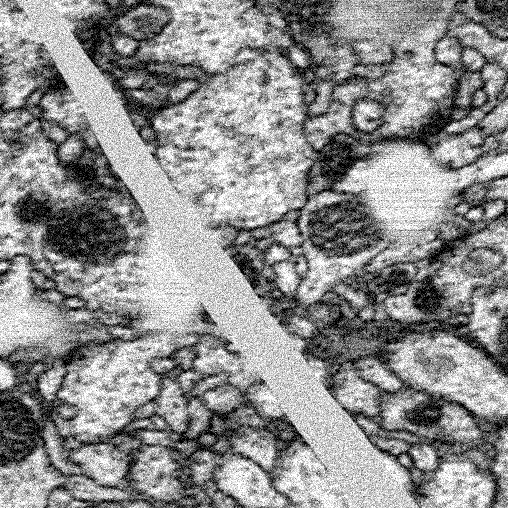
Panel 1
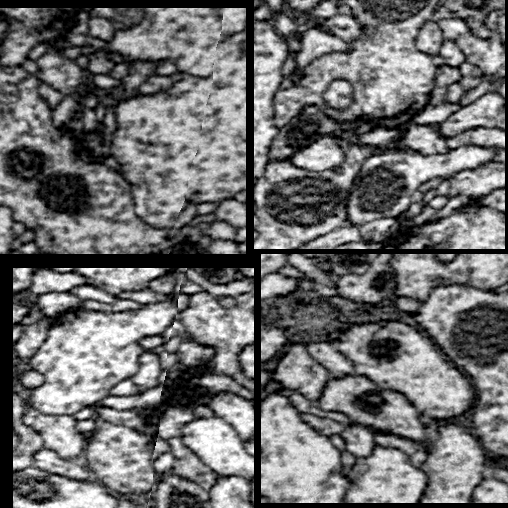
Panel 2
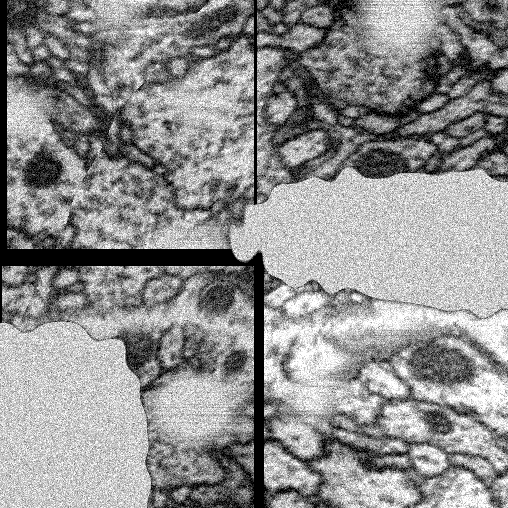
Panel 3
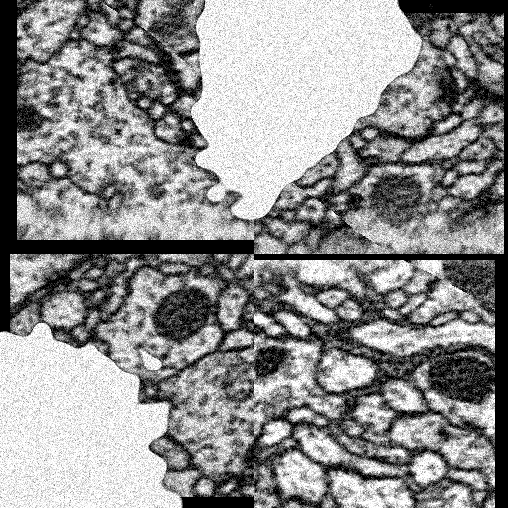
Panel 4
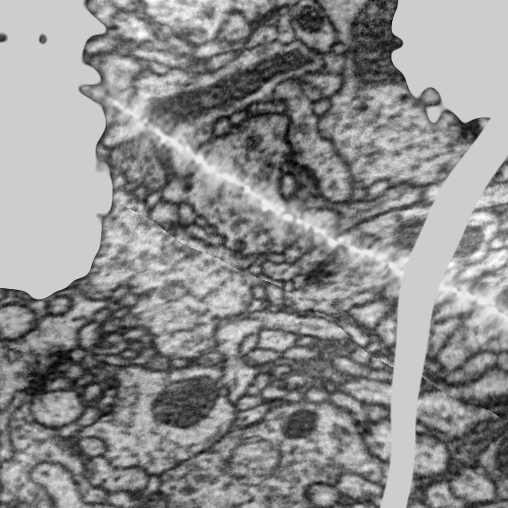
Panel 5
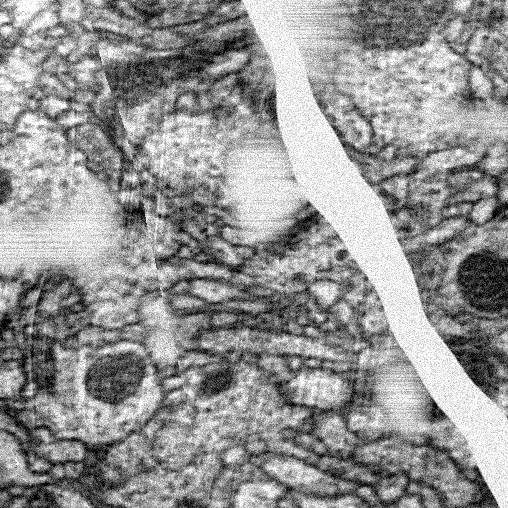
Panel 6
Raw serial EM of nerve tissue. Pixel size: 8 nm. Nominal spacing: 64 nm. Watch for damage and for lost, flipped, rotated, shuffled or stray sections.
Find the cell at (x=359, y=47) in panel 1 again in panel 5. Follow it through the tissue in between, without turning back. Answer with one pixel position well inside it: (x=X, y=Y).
(x=329, y=84)

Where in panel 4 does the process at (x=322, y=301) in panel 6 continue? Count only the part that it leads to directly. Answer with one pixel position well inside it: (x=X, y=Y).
(x=386, y=282)

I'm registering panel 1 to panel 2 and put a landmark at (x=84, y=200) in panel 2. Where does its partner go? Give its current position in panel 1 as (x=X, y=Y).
(x=99, y=238)

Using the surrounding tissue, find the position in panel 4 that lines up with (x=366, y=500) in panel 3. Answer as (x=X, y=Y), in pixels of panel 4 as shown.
(x=364, y=502)

